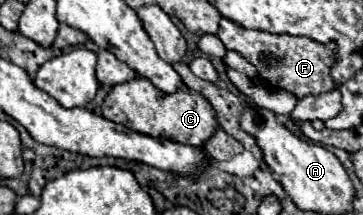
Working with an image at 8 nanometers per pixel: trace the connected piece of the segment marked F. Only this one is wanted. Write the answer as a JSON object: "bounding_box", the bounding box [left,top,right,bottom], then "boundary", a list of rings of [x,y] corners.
{"bounding_box":[218,19,336,97],"boundary":[[[230,19],[220,21],[220,31],[218,37],[222,39],[226,49],[238,51],[242,57],[246,57],[256,69],[258,77],[268,81],[276,89],[292,91],[296,97],[306,97],[306,95],[318,95],[324,91],[336,89],[336,83],[330,75],[332,67],[336,65],[336,43],[318,43],[310,37],[294,37],[294,35],[272,35],[266,31],[252,31],[244,29]]]}

